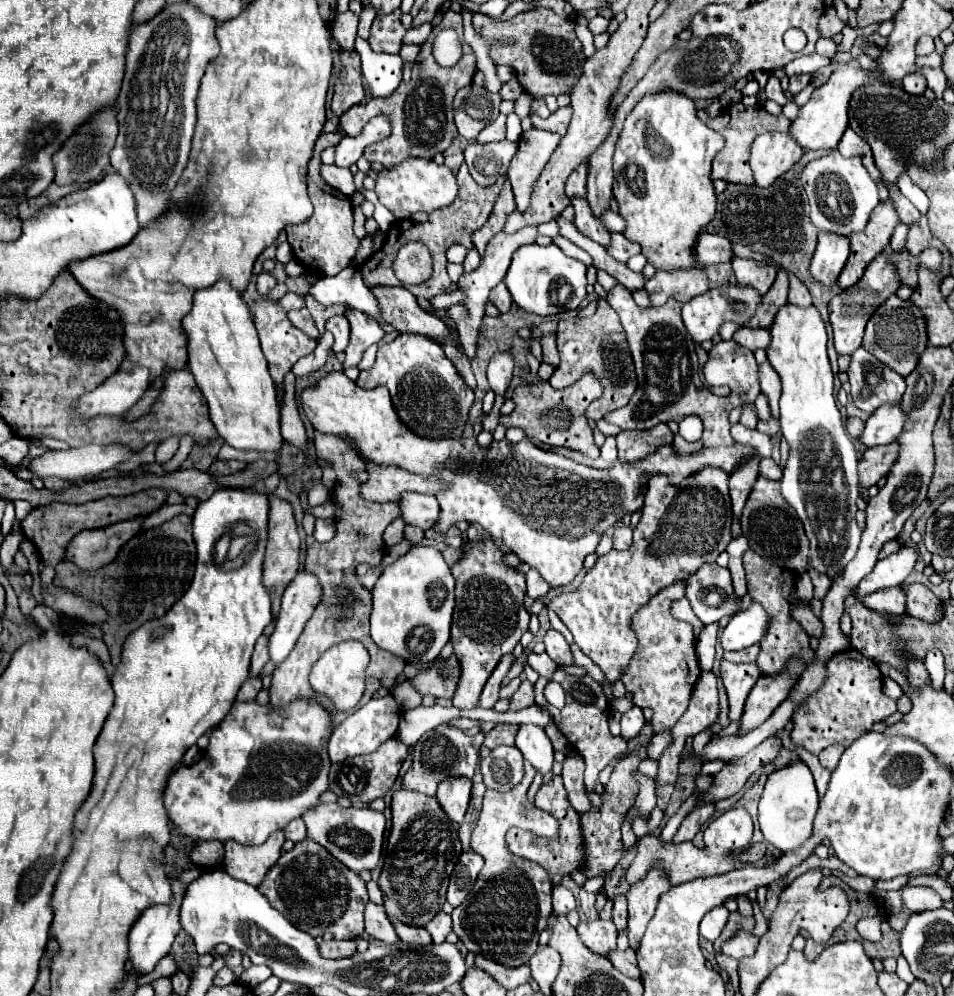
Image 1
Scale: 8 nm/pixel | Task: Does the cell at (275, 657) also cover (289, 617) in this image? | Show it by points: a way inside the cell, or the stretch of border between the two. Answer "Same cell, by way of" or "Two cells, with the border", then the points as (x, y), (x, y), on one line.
Same cell, by way of (283, 637)

